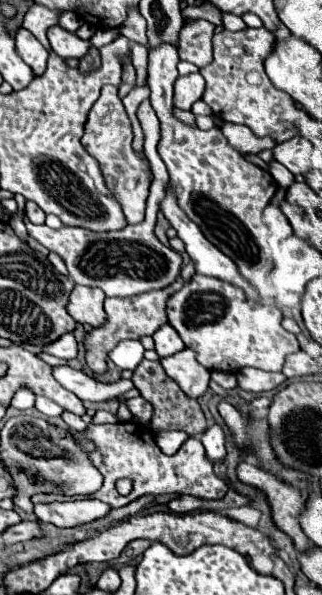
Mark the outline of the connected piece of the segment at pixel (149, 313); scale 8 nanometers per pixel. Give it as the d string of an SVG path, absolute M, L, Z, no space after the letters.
M179 276L175 284L169 284L165 290L153 290L149 294L137 294L137 298L107 298L105 300L105 312L107 322L101 328L94 328L85 334L86 363L94 374L104 374L107 371L107 359L109 350L117 346L117 342L133 338L139 340L141 336L153 336L165 322L165 304L167 298L177 292L183 286L183 278Z

